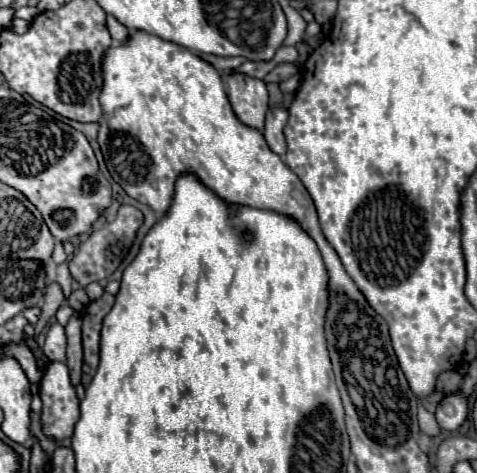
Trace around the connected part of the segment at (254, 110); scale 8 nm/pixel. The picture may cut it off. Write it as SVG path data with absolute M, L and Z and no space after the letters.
M234 74L228 78L228 98L236 118L256 130L264 130L264 118L268 112L266 84L256 78Z

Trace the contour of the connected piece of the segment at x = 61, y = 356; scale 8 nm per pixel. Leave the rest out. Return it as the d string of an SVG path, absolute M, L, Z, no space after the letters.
M56 322L50 326L48 334L46 334L46 344L44 344L44 354L48 360L58 360L64 362L66 360L66 336L64 336L64 328Z

